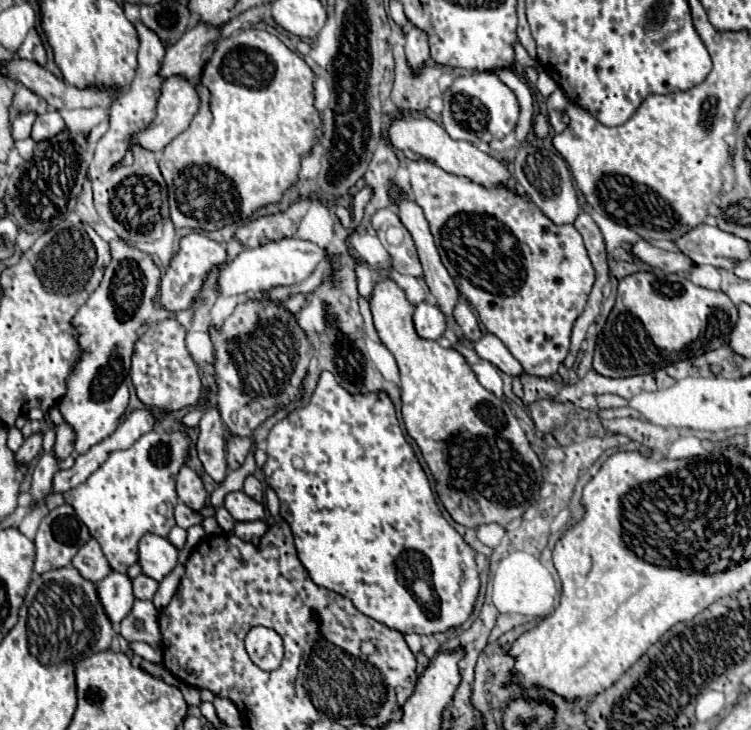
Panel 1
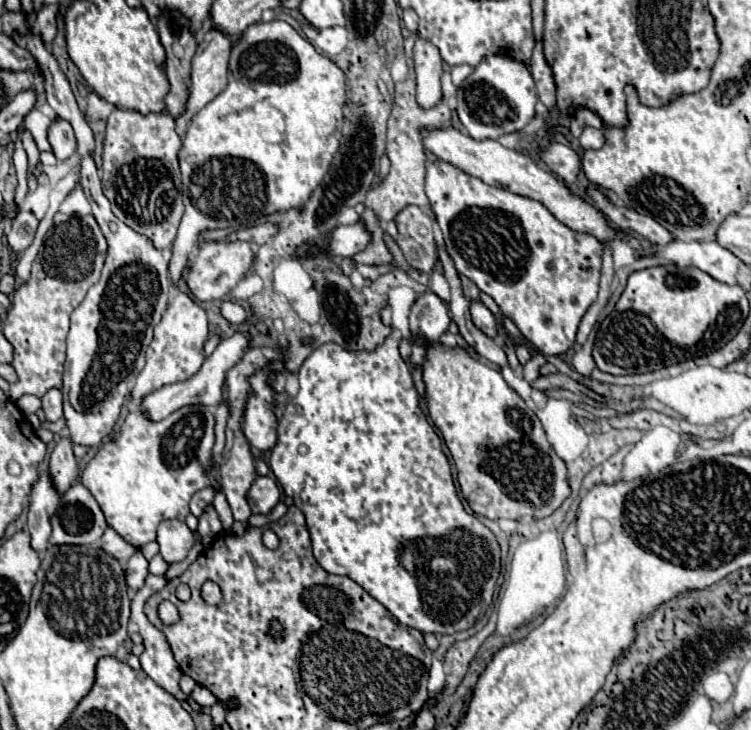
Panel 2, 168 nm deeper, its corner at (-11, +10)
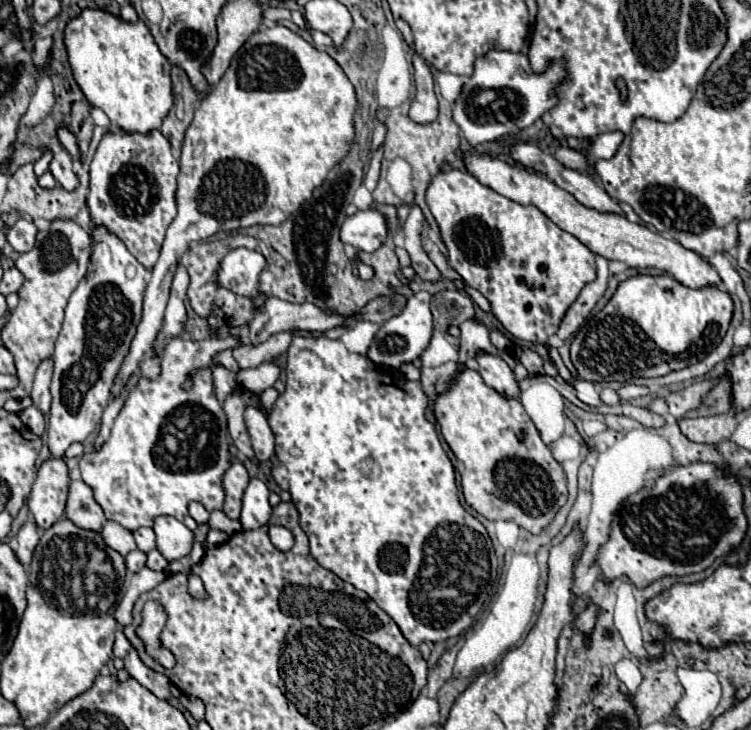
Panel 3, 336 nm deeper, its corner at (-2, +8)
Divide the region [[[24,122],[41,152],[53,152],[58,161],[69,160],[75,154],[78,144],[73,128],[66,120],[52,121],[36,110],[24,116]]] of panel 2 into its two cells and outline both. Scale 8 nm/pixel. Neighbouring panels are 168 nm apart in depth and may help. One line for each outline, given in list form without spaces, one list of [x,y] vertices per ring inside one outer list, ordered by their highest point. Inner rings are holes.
[[[36,110],[24,116],[24,122],[25,128],[32,134],[37,148],[41,152],[52,152],[52,146],[48,139],[48,130],[52,120],[46,114]]]
[[[61,118],[52,121],[48,130],[48,139],[58,161],[69,160],[78,148],[71,124]]]

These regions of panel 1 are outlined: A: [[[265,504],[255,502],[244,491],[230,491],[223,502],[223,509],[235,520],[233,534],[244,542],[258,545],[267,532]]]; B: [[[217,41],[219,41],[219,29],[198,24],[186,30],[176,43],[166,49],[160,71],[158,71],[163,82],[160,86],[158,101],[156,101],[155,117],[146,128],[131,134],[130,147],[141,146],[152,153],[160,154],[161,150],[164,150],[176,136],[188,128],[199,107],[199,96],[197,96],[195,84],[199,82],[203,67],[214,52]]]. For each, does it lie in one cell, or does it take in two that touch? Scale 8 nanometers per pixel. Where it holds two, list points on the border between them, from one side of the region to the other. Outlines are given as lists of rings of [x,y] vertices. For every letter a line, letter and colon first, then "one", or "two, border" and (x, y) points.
A: two, border (264, 519), (249, 520), (235, 521)
B: two, border (163, 81), (172, 75), (177, 75), (195, 83)

